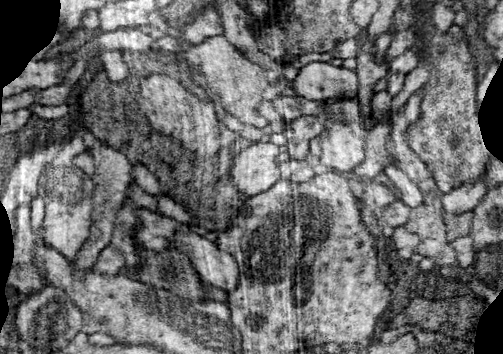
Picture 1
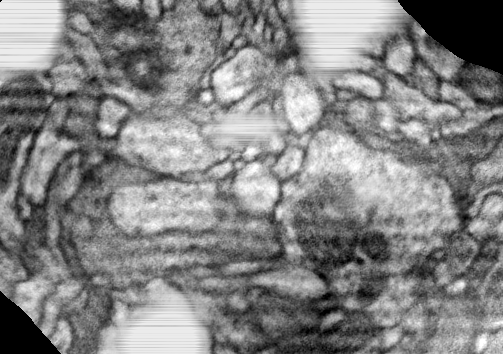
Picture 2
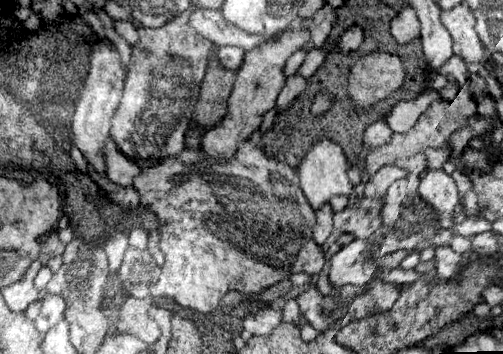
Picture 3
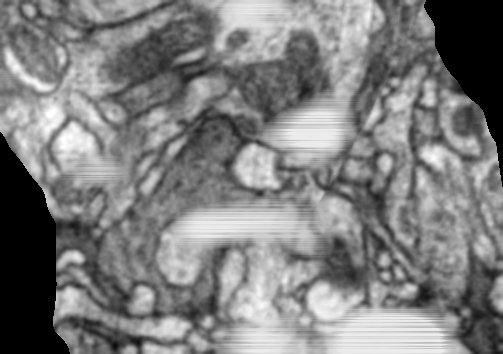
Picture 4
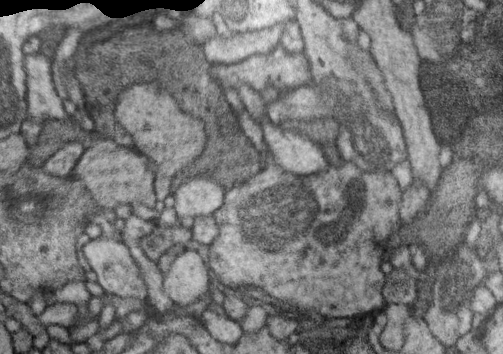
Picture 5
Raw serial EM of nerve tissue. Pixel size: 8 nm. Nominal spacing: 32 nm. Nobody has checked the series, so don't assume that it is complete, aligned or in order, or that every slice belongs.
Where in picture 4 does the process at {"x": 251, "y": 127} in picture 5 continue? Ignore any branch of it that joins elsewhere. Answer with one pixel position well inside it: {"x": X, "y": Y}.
{"x": 172, "y": 150}

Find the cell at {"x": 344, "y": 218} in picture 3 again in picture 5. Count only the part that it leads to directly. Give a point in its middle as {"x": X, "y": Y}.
{"x": 163, "y": 238}

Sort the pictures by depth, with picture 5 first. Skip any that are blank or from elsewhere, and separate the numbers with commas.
5, 2, 1, 4, 3

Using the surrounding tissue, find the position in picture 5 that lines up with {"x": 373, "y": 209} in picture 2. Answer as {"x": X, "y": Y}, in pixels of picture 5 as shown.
{"x": 302, "y": 255}

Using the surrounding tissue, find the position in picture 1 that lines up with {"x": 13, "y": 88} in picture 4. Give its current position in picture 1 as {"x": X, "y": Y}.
{"x": 18, "y": 297}

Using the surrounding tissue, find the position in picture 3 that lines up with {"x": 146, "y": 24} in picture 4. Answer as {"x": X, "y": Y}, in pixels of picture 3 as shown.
{"x": 125, "y": 116}

